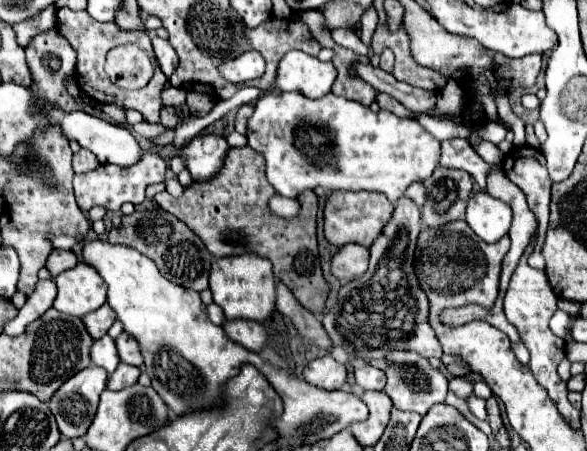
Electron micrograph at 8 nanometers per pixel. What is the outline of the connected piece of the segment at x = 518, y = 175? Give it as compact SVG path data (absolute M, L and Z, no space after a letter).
M519 146L519 148L513 148L505 158L503 158L503 172L505 176L517 184L525 198L527 198L527 204L531 208L531 212L535 214L537 222L539 222L539 236L537 236L537 244L535 244L535 250L533 254L529 256L529 266L531 268L537 268L537 270L545 270L545 260L543 260L543 254L541 254L541 248L543 248L543 242L545 242L545 234L547 234L547 224L549 224L549 200L551 200L551 178L547 174L547 168L545 168L545 160L541 156L539 150L535 148L529 148L529 146Z

